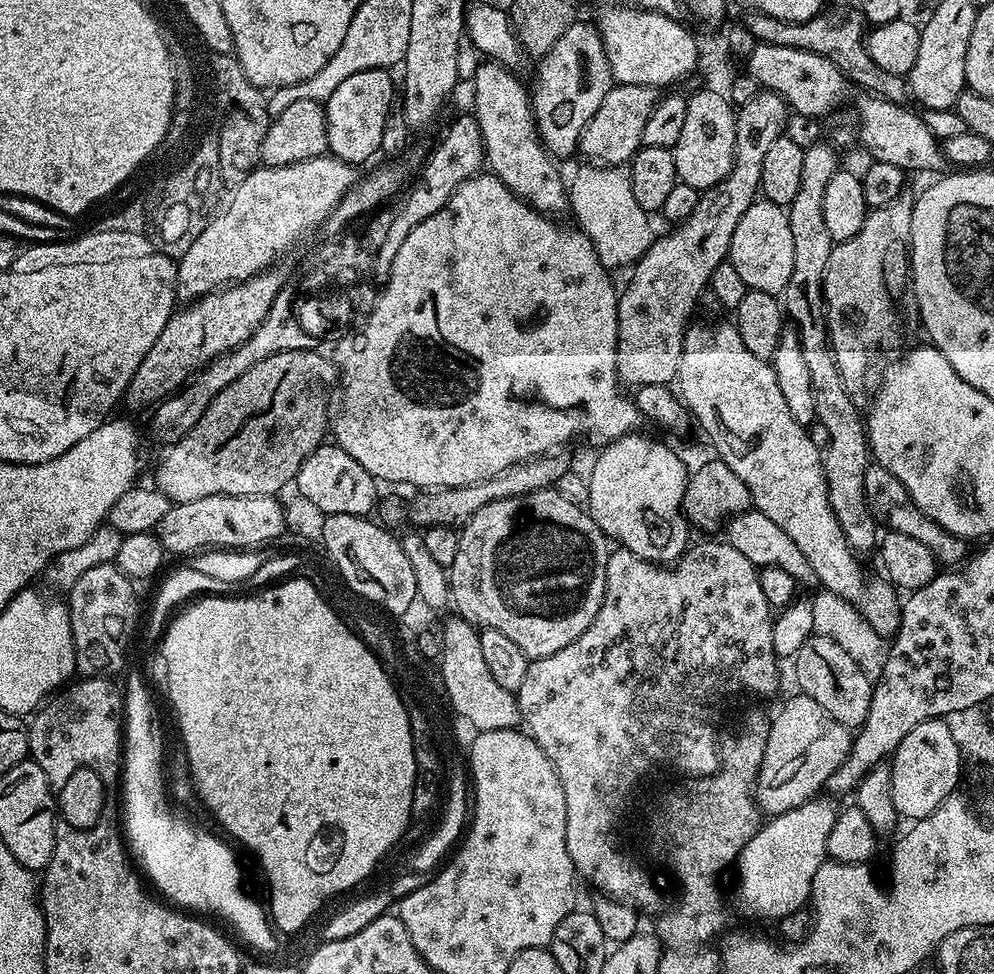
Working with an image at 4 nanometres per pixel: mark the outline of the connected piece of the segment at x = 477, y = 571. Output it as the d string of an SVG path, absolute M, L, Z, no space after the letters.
M555 487L534 490L530 494L490 502L482 510L478 510L478 514L468 520L468 523L459 529L459 533L458 555L455 556L451 568L447 569L450 604L455 615L476 625L477 629L489 628L506 634L506 638L512 639L518 645L518 650L522 650L522 654L528 656L529 661L546 658L550 654L558 654L558 650L562 650L562 646L570 646L570 642L574 642L574 638L581 636L586 630L586 626L590 626L590 622L594 622L606 594L606 566L608 565L610 541L604 535L604 531L594 522L592 515L581 505L566 502L566 498L562 498L562 494L558 494Z

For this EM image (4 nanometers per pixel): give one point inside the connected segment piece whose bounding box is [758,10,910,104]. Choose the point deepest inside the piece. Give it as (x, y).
(841, 39)

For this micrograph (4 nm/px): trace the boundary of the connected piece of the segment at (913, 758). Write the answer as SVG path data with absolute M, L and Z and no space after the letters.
M943 719L927 720L896 747L890 757L892 785L894 786L894 806L901 817L908 822L915 822L929 816L942 801L957 791L956 783L960 780L960 760L962 753L957 740L957 733L951 723Z

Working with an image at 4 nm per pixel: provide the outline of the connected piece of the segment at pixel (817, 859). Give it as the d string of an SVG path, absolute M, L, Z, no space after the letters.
M820 799L807 800L800 808L773 815L769 824L768 821L761 823L754 838L740 851L740 859L734 865L736 896L750 915L761 916L764 920L779 921L783 917L791 916L793 912L801 911L809 903L814 874L818 874L820 867L826 863L828 835L834 830L838 811L837 805L831 804L831 799Z

